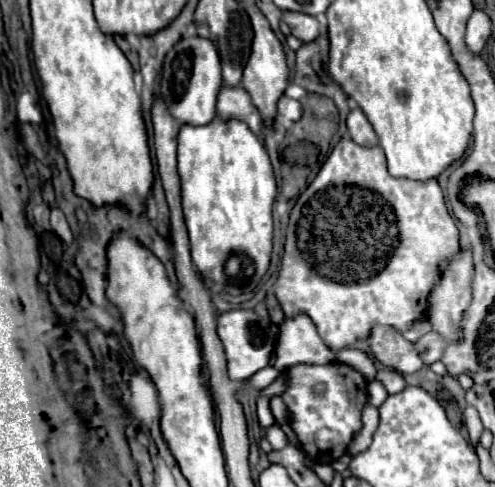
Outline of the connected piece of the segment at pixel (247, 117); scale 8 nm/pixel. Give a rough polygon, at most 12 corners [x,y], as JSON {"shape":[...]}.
{"shape":[[221,86],[217,114],[261,136],[261,112],[243,86]]}

